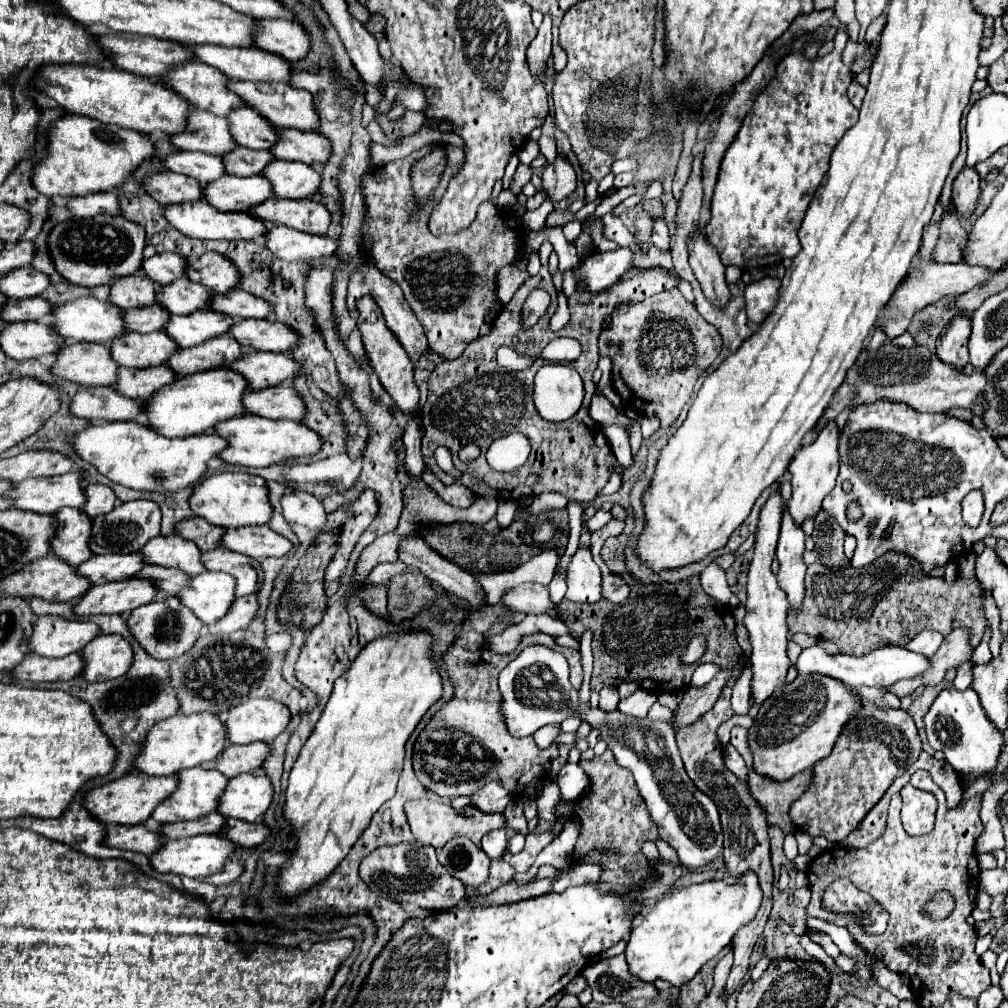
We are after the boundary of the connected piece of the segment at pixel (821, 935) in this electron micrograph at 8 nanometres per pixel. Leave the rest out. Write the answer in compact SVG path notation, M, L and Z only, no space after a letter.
M813 932L811 934L811 940L813 942L817 942L829 956L833 956L833 958L837 958L837 956L841 956L841 952L839 952L839 948L833 944L833 940L825 934L825 932Z

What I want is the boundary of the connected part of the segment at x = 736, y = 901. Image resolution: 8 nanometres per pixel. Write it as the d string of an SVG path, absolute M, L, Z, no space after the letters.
M751 870L741 876L723 876L671 892L655 906L653 912L633 924L633 932L625 948L631 974L643 982L655 982L661 978L673 986L687 984L705 962L731 944L731 938L739 928L755 920L761 902L763 892L759 878Z

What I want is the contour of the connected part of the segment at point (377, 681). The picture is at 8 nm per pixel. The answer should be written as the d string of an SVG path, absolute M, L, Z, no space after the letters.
M397 628L383 638L371 640L351 662L349 670L335 680L333 694L289 774L283 814L295 826L297 848L281 866L279 890L283 896L295 896L325 880L339 860L347 856L377 808L393 798L403 772L405 744L427 710L443 696L443 678L433 660L433 642L427 630Z

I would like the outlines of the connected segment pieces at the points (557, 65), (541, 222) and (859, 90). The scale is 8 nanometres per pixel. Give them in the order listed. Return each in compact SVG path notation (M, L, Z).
M555 38L554 45L552 47L553 67L556 71L561 71L565 68L567 63L567 55L565 51L557 44L557 38Z
M547 198L538 209L533 212L526 211L522 217L522 221L531 231L540 231L545 228L547 216L553 209L554 203L551 199Z
M851 82L851 86L849 86L849 100L853 102L853 106L855 108L859 108L861 106L861 100L863 100L863 96L865 96L865 86L861 86L859 82Z

